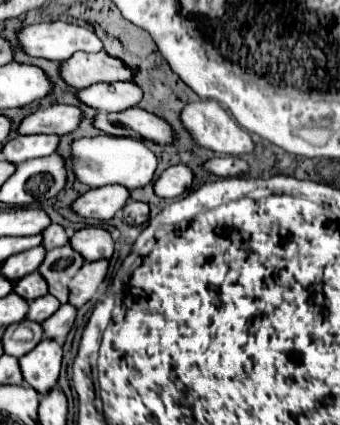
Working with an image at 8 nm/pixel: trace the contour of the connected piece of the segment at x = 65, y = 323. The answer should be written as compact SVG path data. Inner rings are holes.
M69 303L61 305L59 311L53 317L49 317L47 321L43 321L45 337L63 343L65 337L67 337L67 333L71 331L71 327L75 323L75 317L77 317L77 307L69 305Z

